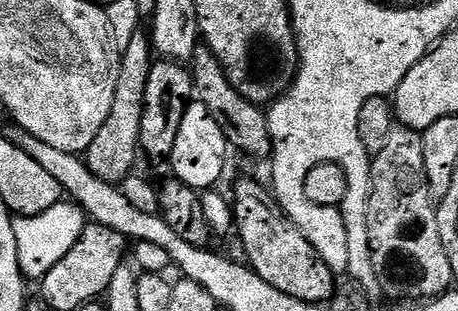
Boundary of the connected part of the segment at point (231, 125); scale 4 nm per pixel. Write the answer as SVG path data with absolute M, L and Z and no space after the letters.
M200 43L190 62L191 77L194 83L195 98L208 108L224 131L227 144L234 150L266 160L273 154L271 133L268 127L266 113L251 101L244 99L227 77L223 65L216 59L214 53L204 43Z

